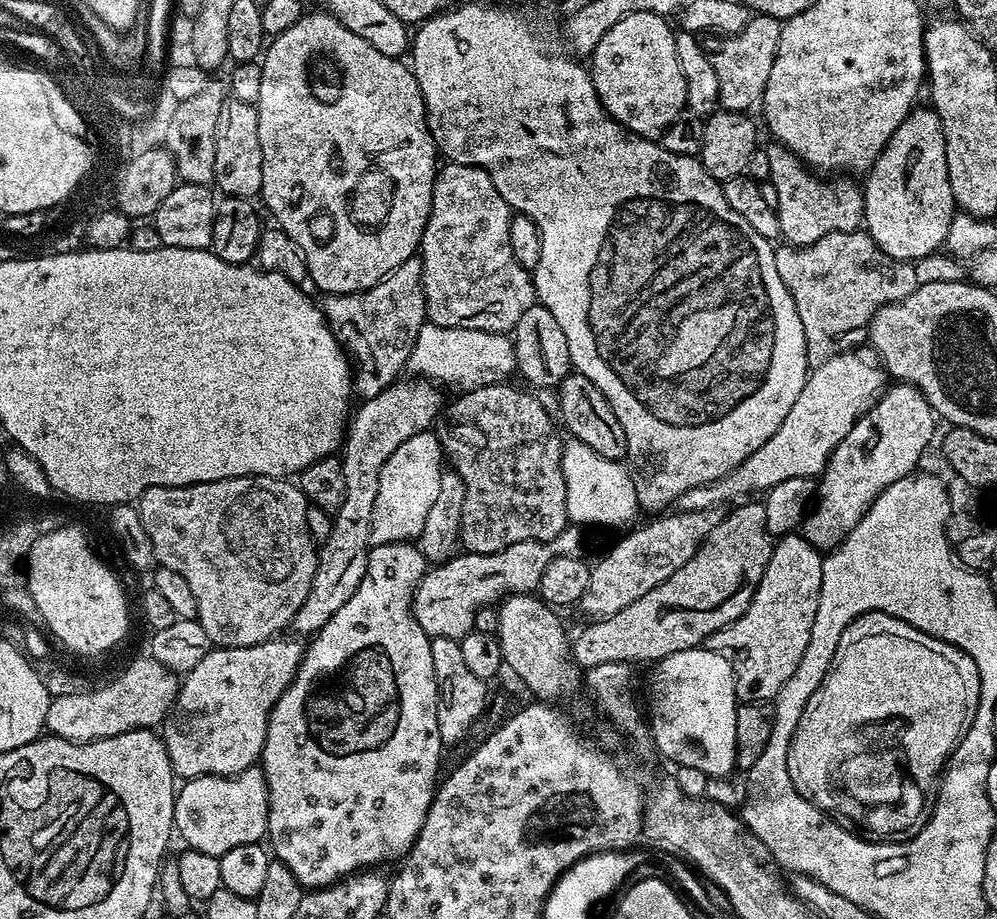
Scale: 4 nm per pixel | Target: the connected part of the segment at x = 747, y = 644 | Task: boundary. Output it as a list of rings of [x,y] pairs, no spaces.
[[[789,534],[781,536],[773,543],[772,553],[770,554],[770,562],[766,562],[766,570],[762,574],[762,582],[758,582],[754,598],[750,602],[750,606],[741,616],[734,622],[730,622],[722,630],[715,632],[706,642],[706,646],[712,652],[722,654],[730,662],[732,673],[736,676],[736,698],[737,701],[754,704],[757,702],[775,701],[778,690],[782,690],[782,686],[786,686],[786,678],[790,678],[790,674],[794,674],[794,669],[798,666],[798,661],[802,658],[802,654],[806,654],[806,646],[810,642],[810,630],[814,630],[814,614],[818,614],[818,598],[822,590],[822,566],[824,565],[824,556],[821,549],[815,548],[809,540],[804,539],[800,534]]]

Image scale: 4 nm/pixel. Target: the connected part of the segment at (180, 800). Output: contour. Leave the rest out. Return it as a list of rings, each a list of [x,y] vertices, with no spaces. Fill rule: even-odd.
[[[253,766],[237,776],[199,776],[179,785],[172,819],[187,847],[221,856],[234,846],[261,843],[268,834],[268,787],[263,767]]]

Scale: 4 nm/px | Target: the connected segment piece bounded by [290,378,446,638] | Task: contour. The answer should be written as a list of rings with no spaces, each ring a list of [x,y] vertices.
[[[424,378],[397,379],[382,394],[363,401],[351,413],[346,425],[346,435],[342,445],[342,474],[346,474],[346,498],[342,498],[342,506],[332,516],[330,534],[319,545],[318,559],[314,578],[310,586],[310,594],[306,594],[306,602],[294,614],[290,628],[301,637],[308,638],[320,632],[346,602],[350,602],[350,594],[358,590],[362,578],[366,574],[368,554],[374,543],[372,538],[372,515],[374,514],[374,498],[378,498],[378,482],[382,474],[382,466],[386,466],[386,458],[419,432],[427,432],[437,423],[446,400],[440,397],[436,388],[431,388]]]

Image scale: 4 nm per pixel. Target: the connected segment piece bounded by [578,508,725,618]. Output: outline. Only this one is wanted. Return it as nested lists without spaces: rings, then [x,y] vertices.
[[[720,508],[673,512],[674,514],[670,516],[664,516],[668,514],[657,515],[649,524],[628,530],[633,530],[633,532],[626,533],[597,564],[591,565],[590,586],[586,586],[586,594],[582,594],[578,605],[579,611],[584,611],[588,618],[599,618],[618,614],[618,610],[630,606],[630,602],[638,602],[638,598],[642,598],[642,594],[646,594],[649,590],[654,590],[654,586],[666,582],[666,578],[670,578],[670,574],[674,574],[674,570],[682,570],[682,566],[686,566],[686,562],[690,562],[690,558],[694,558],[698,546],[702,546],[702,542],[710,534],[710,530],[714,530],[714,526],[718,526],[718,522],[722,522],[725,518],[725,513]]]

